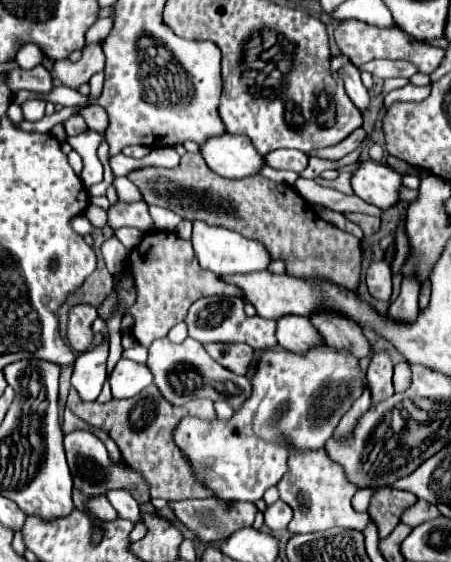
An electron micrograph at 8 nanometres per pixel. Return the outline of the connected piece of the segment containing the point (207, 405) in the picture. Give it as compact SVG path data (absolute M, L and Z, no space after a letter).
M151 384L145 388L139 398L125 398L125 400L115 400L111 398L109 402L85 402L81 400L73 390L69 390L67 398L67 408L85 420L87 424L105 430L115 444L121 450L121 456L127 460L129 466L141 472L143 480L149 484L151 498L167 498L167 500L183 500L183 498L211 498L213 492L197 484L197 478L193 476L193 468L189 468L187 456L179 450L179 446L173 440L173 432L177 424L185 416L197 416L201 420L215 420L215 408L211 400L191 400L189 404L175 408L167 404L167 400L159 394L159 390Z

